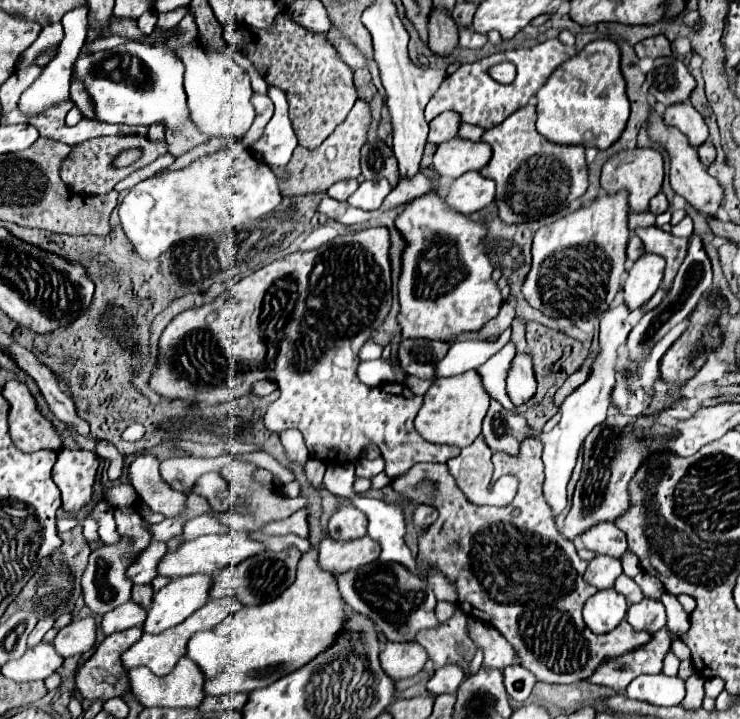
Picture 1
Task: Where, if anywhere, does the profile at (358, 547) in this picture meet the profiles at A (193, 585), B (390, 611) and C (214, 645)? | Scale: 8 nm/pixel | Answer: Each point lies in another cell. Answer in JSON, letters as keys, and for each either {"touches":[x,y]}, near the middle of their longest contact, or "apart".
{"A":"apart","B":{"touches":[355,568]},"C":{"touches":[320,566]}}

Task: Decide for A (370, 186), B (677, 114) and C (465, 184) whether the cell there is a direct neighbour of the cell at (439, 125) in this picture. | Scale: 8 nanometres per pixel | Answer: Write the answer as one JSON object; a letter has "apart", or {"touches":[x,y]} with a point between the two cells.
{"A":"apart","B":"apart","C":"apart"}

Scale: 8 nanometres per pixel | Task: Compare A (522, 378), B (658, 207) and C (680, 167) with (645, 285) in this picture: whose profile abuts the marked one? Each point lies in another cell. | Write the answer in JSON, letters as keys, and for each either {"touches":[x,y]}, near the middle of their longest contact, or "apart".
{"A":"apart","B":"apart","C":"apart"}

